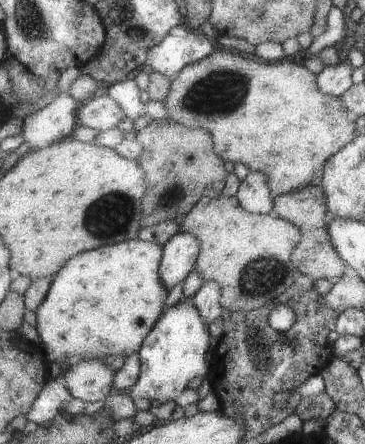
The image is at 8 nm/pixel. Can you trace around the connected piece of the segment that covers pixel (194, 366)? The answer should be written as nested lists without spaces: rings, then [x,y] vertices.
[[[194,297],[184,303],[176,303],[165,311],[139,351],[142,371],[139,382],[129,391],[133,402],[140,398],[158,402],[179,399],[179,395],[193,379],[207,376],[210,370],[207,361],[207,352],[211,345],[209,339],[209,329],[195,308]]]

